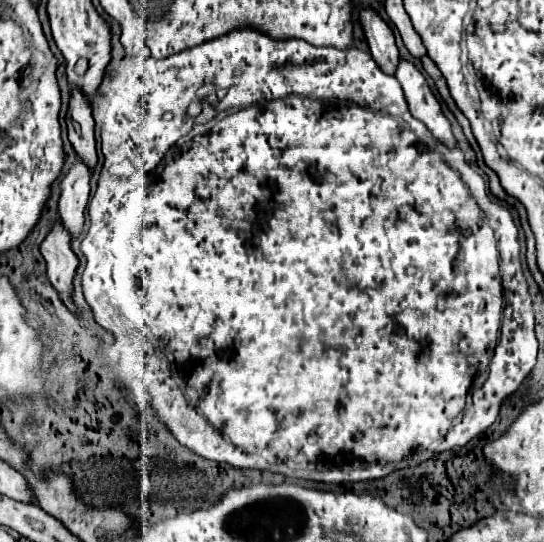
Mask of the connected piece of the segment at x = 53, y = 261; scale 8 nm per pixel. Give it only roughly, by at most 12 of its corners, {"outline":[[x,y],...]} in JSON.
{"outline":[[56,221],[40,245],[48,279],[70,301],[78,257],[68,229]]}

